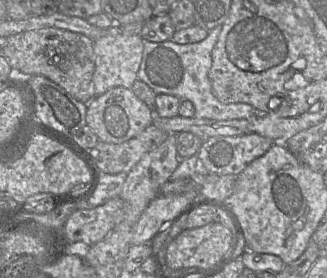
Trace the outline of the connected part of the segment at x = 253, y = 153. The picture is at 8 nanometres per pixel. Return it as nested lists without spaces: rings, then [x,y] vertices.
[[[250,133],[240,136],[215,136],[204,140],[197,156],[205,172],[238,176],[248,164],[264,155],[274,142]]]

